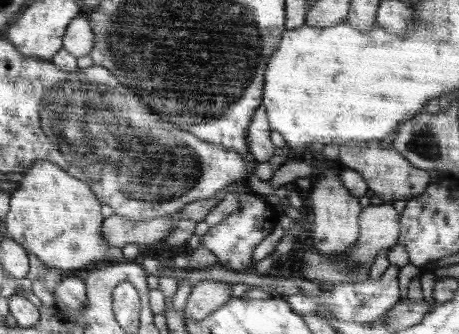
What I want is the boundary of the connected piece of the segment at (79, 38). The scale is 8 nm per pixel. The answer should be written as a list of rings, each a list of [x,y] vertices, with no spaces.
[[[79,16],[66,29],[62,39],[62,49],[65,49],[75,58],[84,57],[95,49],[97,37],[95,36],[91,21]]]

